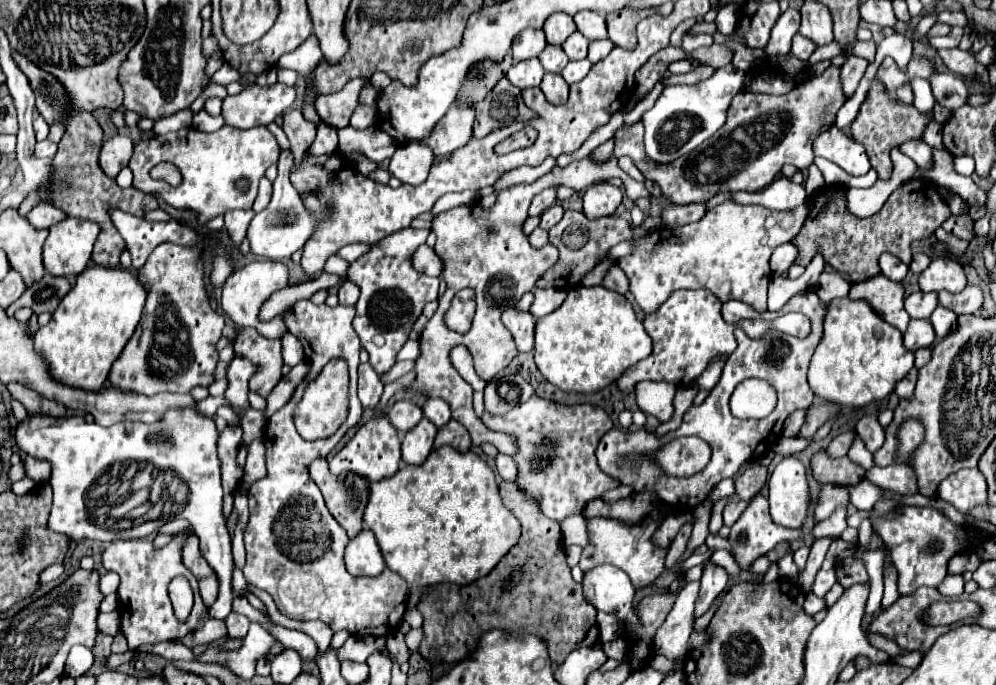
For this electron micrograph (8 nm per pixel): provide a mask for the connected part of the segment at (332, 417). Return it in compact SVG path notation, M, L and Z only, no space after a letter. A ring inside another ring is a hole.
M337 358L331 360L322 374L306 388L304 398L300 400L298 408L296 408L296 430L300 432L302 438L306 440L318 440L318 438L326 438L330 434L334 434L334 430L338 430L338 426L344 422L346 418L346 390L348 390L349 374L348 367L344 360Z

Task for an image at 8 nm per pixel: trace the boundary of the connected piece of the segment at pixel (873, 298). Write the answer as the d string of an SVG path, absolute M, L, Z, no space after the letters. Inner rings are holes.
M878 274L862 284L852 284L850 298L868 302L870 308L890 326L898 328L900 332L906 330L910 316L904 310L904 286L900 282Z

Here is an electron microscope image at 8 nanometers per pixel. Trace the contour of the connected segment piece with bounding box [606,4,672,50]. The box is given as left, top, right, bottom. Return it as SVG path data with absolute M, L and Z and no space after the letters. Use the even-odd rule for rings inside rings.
M664 4L660 8L648 8L648 10L622 10L622 12L612 12L606 16L606 26L608 26L608 38L620 46L632 50L636 44L636 24L644 20L646 16L652 14L668 16L672 12L672 4Z

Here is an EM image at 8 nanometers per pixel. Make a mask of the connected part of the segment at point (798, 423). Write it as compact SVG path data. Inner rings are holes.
M797 410L793 412L784 422L782 436L794 438L798 435L805 421L806 410Z

